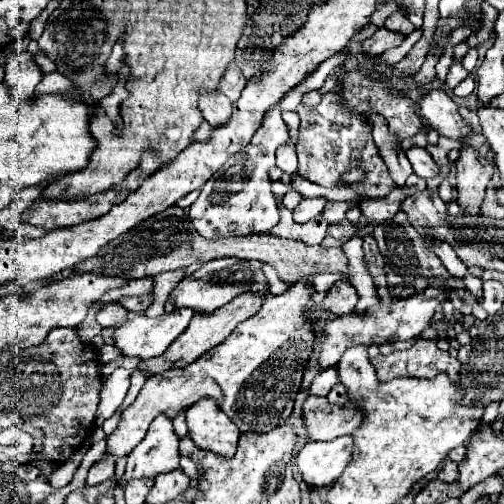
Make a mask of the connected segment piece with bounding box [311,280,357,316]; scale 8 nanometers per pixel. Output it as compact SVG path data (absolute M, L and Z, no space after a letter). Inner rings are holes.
M335 282L329 290L327 290L327 296L321 304L315 304L311 306L311 310L325 310L325 312L331 312L335 316L343 316L343 314L349 314L355 310L355 304L357 304L357 292L355 288L349 284L349 282Z

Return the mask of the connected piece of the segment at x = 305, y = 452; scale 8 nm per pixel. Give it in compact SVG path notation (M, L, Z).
M341 436L329 442L309 442L297 454L297 468L309 488L321 488L333 484L345 466L351 462L353 442L349 436Z

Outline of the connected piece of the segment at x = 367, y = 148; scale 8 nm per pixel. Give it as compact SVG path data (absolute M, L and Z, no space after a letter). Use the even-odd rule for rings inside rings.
M335 90L323 94L321 102L315 108L305 108L303 104L299 104L295 112L301 118L299 142L297 142L297 156L299 156L297 172L305 180L319 186L351 186L363 198L373 198L373 200L389 196L395 184L383 158L373 144L371 126L363 122L363 118L359 118L357 114L351 114L351 110L343 110L343 106L339 106L339 94L335 94ZM353 168L361 168L365 176L349 184L343 180L343 174Z

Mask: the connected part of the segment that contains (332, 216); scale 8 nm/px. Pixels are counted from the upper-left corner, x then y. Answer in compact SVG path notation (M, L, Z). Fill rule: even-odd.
M327 202L325 210L323 210L323 218L327 218L331 224L335 224L345 218L345 212L349 208L353 208L353 204L349 204L349 202Z

